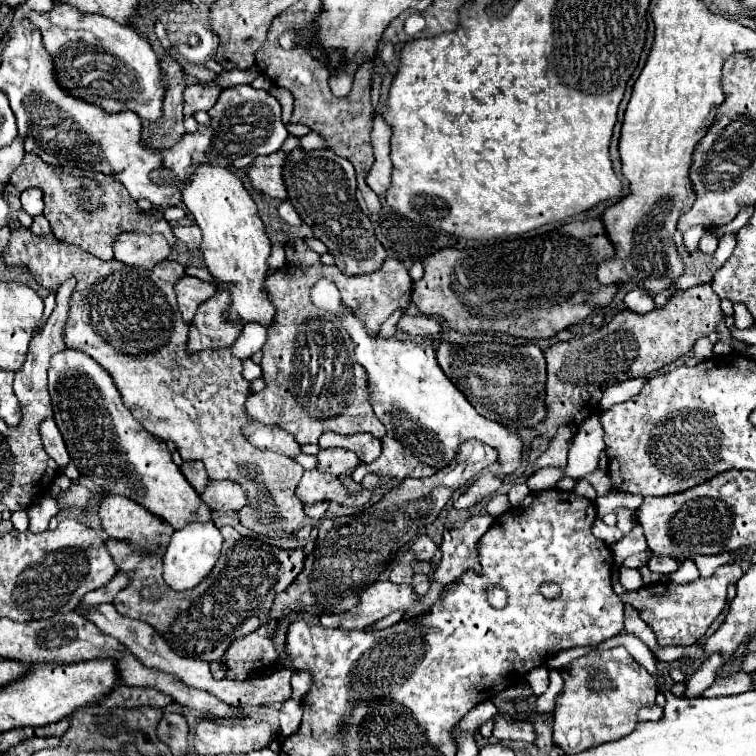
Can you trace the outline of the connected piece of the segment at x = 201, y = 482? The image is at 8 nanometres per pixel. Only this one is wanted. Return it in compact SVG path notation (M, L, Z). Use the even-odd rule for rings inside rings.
M189 461L189 463L183 463L179 469L181 469L181 473L185 475L185 479L195 487L195 491L197 491L197 493L203 493L205 483L207 483L203 463L201 463L201 461Z

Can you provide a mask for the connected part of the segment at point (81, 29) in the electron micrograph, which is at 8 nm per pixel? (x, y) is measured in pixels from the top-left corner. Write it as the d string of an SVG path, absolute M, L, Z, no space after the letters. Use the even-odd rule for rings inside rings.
M55 3L49 13L31 13L29 19L41 31L45 49L53 55L55 73L71 95L97 103L105 111L129 109L141 119L157 121L161 117L165 83L161 81L161 67L155 51L145 37L133 29L123 27L123 59L101 53L101 15L81 15L75 7ZM121 63L121 65L119 65Z

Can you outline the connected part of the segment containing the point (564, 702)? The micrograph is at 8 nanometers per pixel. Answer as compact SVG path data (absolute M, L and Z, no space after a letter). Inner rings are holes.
M613 647L607 651L591 651L589 655L583 655L569 665L561 667L561 677L565 681L563 693L555 699L555 731L553 731L553 743L563 749L563 753L581 753L589 747L595 747L605 741L615 741L625 735L629 735L633 727L629 727L629 721L637 721L637 711L641 707L655 703L655 679L647 673L643 665L639 665L625 647Z

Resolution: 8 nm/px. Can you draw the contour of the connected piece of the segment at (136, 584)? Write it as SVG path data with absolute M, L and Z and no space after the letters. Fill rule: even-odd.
M221 527L225 537L221 557L211 575L195 589L175 593L161 577L163 559L157 555L133 553L121 540L108 539L106 546L117 563L117 571L131 573L129 585L115 595L117 613L149 623L173 651L181 657L193 657L203 661L219 661L229 643L255 631L261 623L267 623L267 613L277 593L285 591L299 571L303 569L305 555L297 551L281 551L267 547L255 539L241 537L233 527Z

